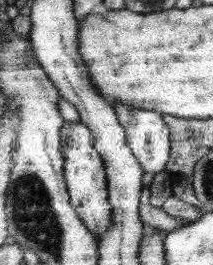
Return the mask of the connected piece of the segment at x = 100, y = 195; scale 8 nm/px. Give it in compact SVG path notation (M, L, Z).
M66 122L63 125L63 154L65 157L65 176L71 195L72 205L79 212L79 216L87 224L88 229L101 240L111 229L114 219L112 211L107 167L103 156L96 149L95 136L91 128L84 122Z

